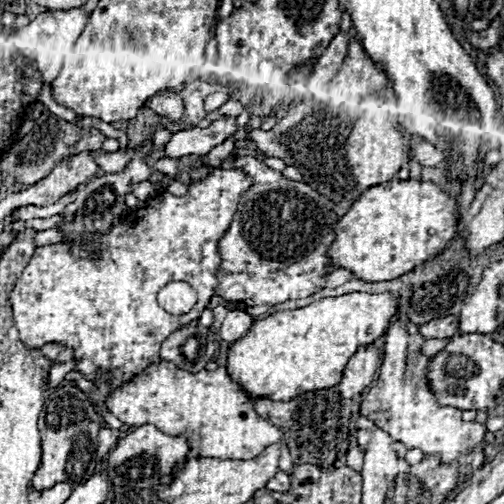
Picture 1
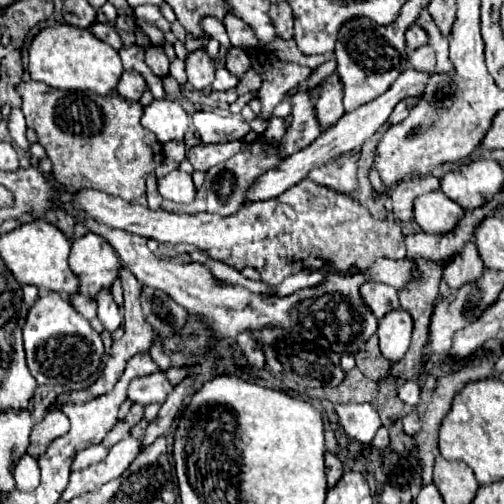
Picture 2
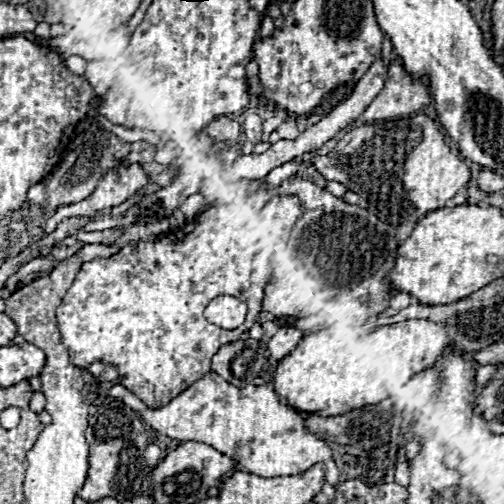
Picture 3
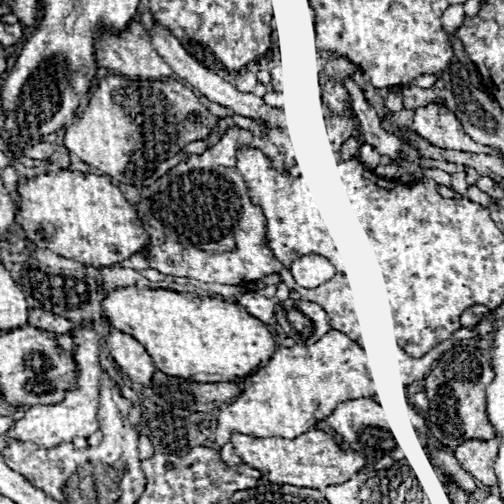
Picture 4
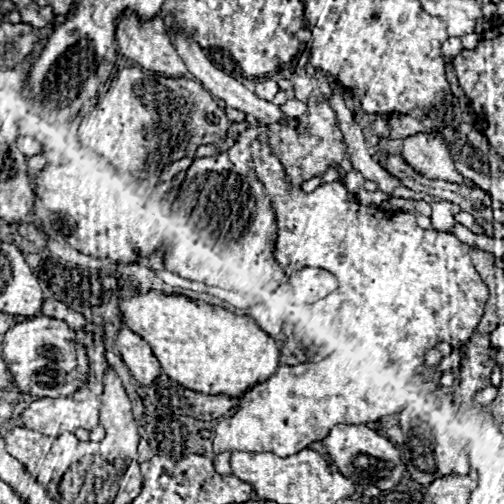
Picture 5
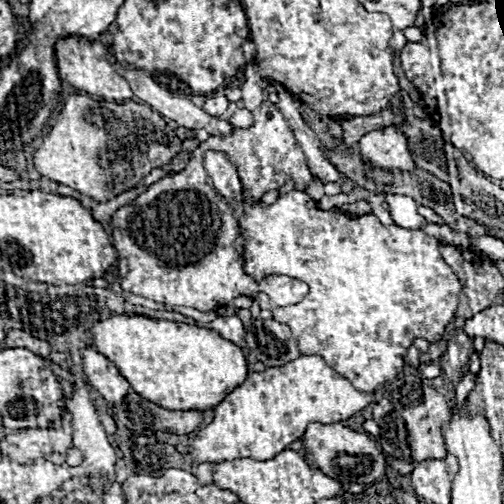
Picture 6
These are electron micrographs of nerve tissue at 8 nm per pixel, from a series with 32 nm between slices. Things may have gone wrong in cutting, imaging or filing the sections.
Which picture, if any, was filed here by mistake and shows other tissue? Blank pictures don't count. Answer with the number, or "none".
2

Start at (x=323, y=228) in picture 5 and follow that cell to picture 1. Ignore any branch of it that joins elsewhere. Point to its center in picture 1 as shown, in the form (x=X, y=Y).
(x=105, y=310)

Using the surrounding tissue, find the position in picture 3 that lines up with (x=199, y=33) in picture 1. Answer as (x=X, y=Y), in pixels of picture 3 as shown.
(x=239, y=54)

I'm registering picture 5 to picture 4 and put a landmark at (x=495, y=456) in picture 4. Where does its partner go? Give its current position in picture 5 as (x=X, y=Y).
(x=469, y=497)

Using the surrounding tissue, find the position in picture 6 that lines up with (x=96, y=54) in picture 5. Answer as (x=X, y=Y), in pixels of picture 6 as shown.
(x=44, y=87)

